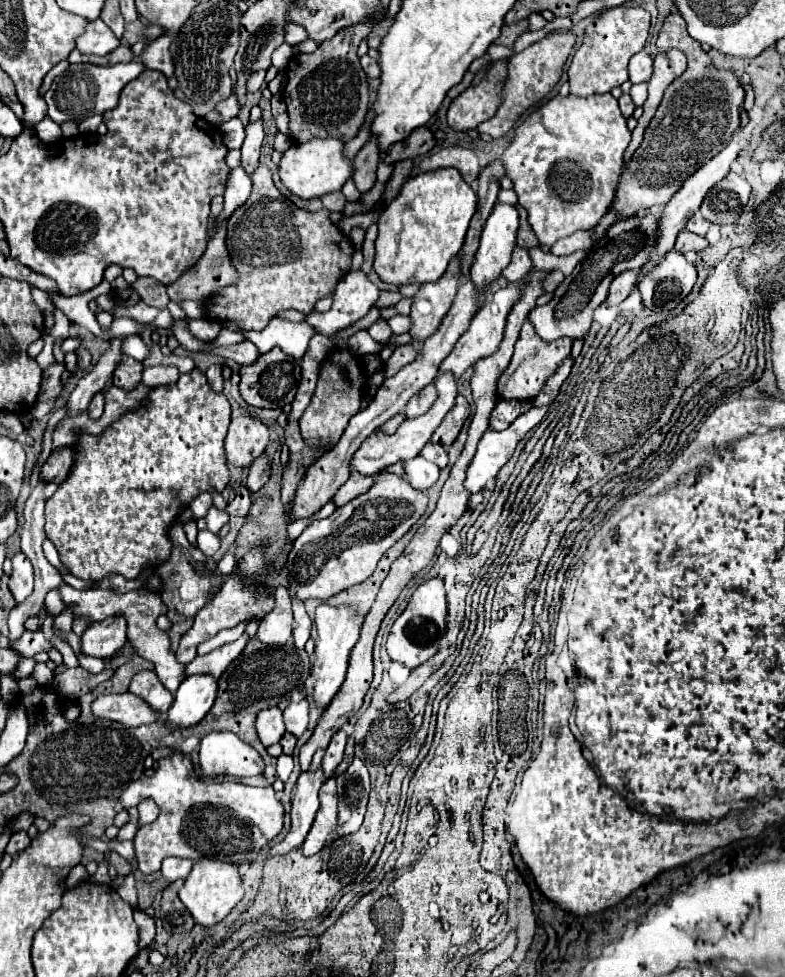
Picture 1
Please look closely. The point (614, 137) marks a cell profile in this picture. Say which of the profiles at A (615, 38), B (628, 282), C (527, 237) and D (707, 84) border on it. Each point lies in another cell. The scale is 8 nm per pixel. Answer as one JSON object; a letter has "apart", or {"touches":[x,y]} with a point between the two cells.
{"A":{"touches":[590,95]},"B":"apart","C":{"touches":[529,223]},"D":{"touches":[616,188]}}

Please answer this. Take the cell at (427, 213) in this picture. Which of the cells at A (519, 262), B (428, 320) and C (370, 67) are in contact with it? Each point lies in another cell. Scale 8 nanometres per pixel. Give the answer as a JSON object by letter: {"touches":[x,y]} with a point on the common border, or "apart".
{"A":"apart","B":{"touches":[442,275]},"C":"apart"}

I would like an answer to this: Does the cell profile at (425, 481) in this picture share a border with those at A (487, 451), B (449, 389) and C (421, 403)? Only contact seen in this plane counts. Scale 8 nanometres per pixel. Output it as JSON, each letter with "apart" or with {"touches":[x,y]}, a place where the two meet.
{"A":"apart","B":{"touches":[410,458]},"C":"apart"}

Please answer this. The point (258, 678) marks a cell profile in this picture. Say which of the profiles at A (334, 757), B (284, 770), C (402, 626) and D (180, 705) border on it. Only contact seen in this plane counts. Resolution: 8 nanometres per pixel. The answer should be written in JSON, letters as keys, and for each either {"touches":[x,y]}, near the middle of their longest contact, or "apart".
{"A":"apart","B":{"touches":[276,768]},"C":"apart","D":{"touches":[216,694]}}

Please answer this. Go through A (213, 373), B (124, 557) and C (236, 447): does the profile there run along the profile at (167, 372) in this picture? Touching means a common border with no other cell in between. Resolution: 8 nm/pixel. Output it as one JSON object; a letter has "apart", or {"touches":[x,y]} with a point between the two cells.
{"A":"apart","B":{"touches":[166,383]},"C":"apart"}

